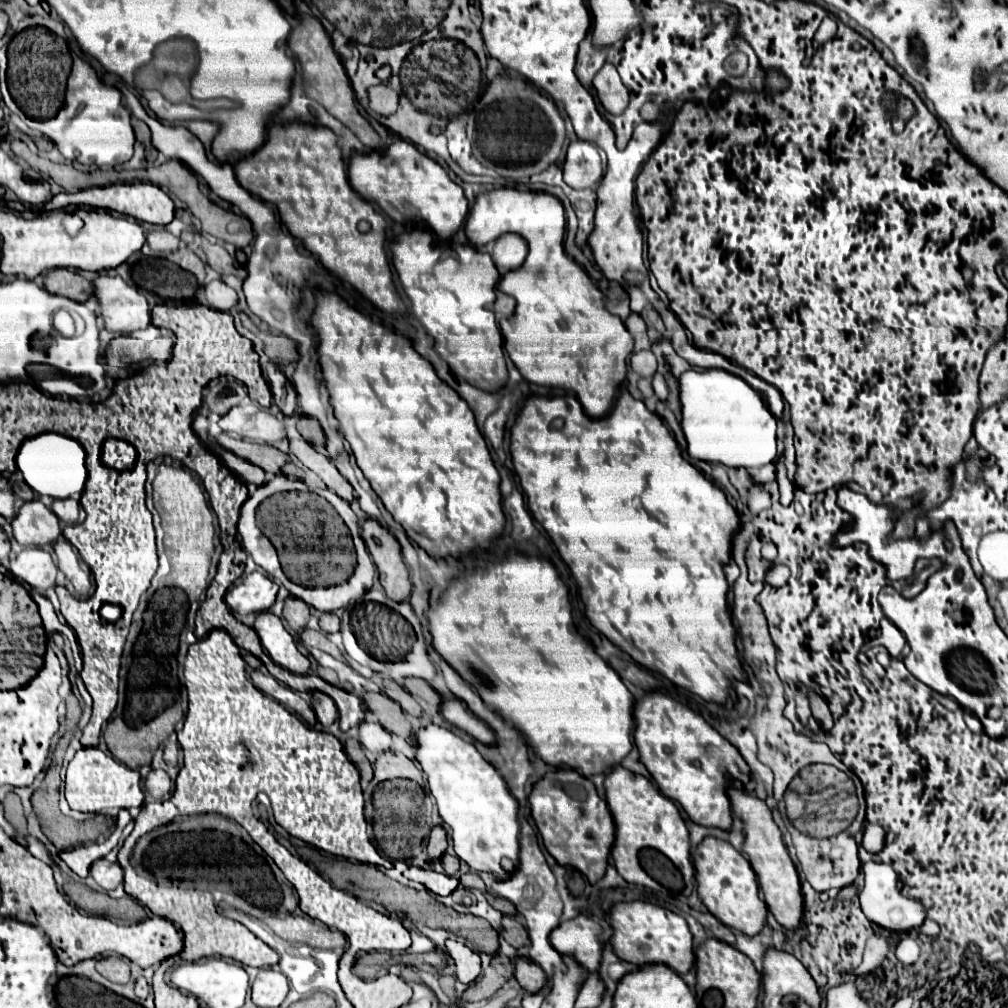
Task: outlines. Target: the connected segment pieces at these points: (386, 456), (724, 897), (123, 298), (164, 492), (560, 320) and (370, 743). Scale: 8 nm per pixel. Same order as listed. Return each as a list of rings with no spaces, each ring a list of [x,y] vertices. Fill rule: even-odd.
[[[312,288],[312,294],[316,306],[310,316],[310,326],[318,336],[316,352],[322,380],[328,388],[334,416],[340,422],[340,434],[348,440],[358,468],[364,472],[386,510],[430,556],[460,556],[462,552],[488,548],[490,540],[504,528],[498,490],[500,476],[468,404],[436,376],[434,366],[414,350],[408,338],[380,322],[372,322],[370,316],[352,308],[336,292]]]
[[[706,836],[694,848],[694,870],[696,870],[696,890],[706,908],[726,926],[740,930],[744,934],[758,934],[764,926],[766,904],[760,900],[760,890],[756,874],[750,862],[726,840]]]
[[[98,276],[92,286],[106,330],[128,334],[150,326],[148,300],[120,276]]]
[[[162,464],[152,482],[152,494],[148,494],[146,506],[153,515],[156,538],[164,538],[166,554],[170,556],[172,572],[170,578],[174,586],[184,590],[189,602],[194,606],[200,602],[200,596],[209,586],[209,568],[214,554],[214,526],[212,526],[212,510],[204,498],[204,490],[196,476],[182,466]]]
[[[494,188],[478,194],[464,226],[476,248],[504,232],[520,234],[528,242],[530,254],[524,264],[498,282],[498,288],[516,300],[512,318],[498,322],[504,348],[524,380],[564,388],[580,398],[588,416],[602,418],[612,408],[616,386],[626,378],[626,358],[634,340],[624,322],[606,310],[604,296],[590,282],[586,270],[566,256],[564,230],[566,216],[556,196],[518,188]]]
[[[362,722],[362,746],[374,754],[388,750],[392,746],[392,736],[376,722]]]

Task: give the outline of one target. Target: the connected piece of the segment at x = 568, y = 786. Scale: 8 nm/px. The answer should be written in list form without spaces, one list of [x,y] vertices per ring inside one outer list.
[[[556,770],[544,774],[532,786],[528,800],[542,842],[556,862],[574,866],[592,884],[602,878],[614,844],[614,822],[606,802],[596,794],[594,784],[574,770]]]

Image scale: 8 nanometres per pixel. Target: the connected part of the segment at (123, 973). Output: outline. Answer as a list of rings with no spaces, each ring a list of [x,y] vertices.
[[[110,956],[110,958],[100,958],[96,962],[96,970],[106,976],[108,980],[112,982],[118,982],[118,984],[126,984],[130,980],[130,968],[126,962],[122,962],[120,958],[116,956]]]

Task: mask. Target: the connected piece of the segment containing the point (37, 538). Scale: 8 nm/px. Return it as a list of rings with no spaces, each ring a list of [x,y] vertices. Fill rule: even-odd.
[[[40,500],[24,502],[12,520],[14,538],[22,546],[46,546],[62,534],[60,520]]]

